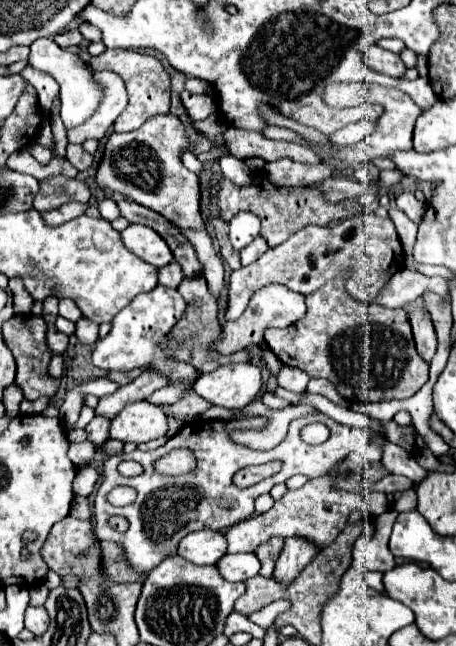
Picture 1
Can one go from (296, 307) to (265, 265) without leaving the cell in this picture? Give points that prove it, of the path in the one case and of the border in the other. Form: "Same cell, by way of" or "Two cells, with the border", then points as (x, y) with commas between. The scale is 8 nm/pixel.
Two cells, with the border (227, 323), (238, 319), (244, 313), (254, 292), (268, 284), (283, 284), (290, 288), (290, 290), (305, 295)

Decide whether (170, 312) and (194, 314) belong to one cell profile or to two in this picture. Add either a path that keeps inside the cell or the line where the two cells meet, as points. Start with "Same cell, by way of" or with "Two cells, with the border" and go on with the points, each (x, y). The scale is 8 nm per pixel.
Two cells, with the border (177, 289), (185, 300), (185, 310), (180, 321), (172, 328), (168, 335), (166, 340), (168, 345), (167, 352)

